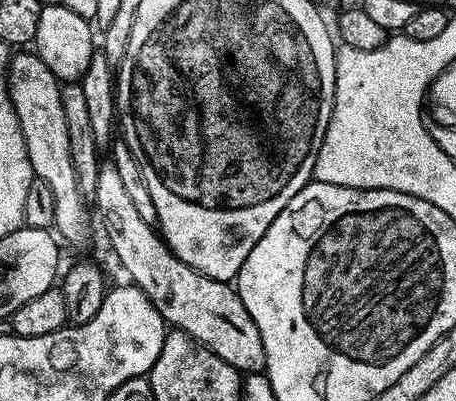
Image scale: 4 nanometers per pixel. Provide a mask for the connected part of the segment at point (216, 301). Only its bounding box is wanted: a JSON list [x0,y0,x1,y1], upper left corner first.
[93,162,264,374]

